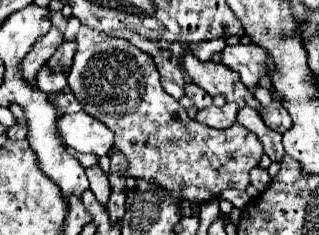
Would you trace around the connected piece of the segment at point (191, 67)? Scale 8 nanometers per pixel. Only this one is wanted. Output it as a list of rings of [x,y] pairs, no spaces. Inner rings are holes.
[[[186,52],[182,64],[184,64],[184,70],[188,72],[188,76],[192,78],[192,82],[196,86],[200,86],[206,94],[210,94],[210,96],[220,94],[220,96],[224,96],[226,102],[236,102],[240,108],[244,104],[248,104],[250,108],[260,112],[262,104],[242,84],[240,76],[236,76],[236,72],[224,68],[220,62],[200,62],[190,52]]]

